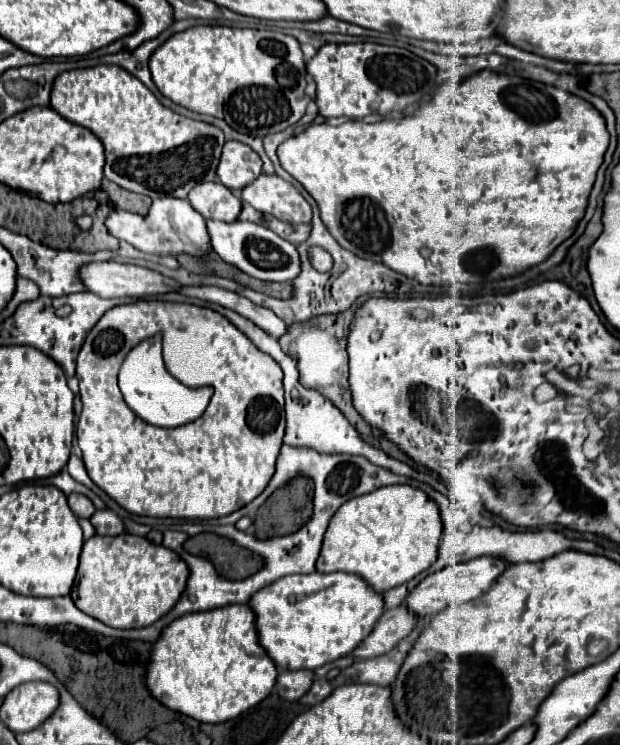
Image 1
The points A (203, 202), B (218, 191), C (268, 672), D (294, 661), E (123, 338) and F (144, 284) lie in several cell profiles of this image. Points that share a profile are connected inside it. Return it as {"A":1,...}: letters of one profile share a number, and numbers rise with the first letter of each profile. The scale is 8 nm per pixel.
{"A":1,"B":1,"C":2,"D":3,"E":4,"F":5}

